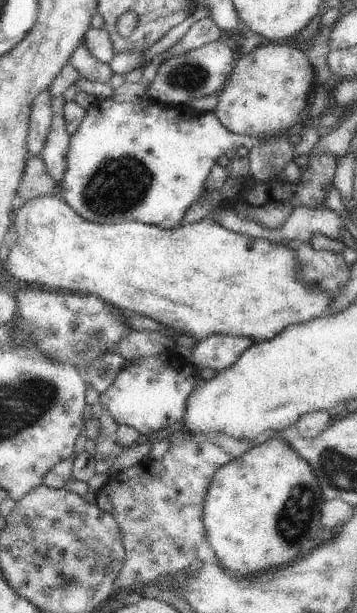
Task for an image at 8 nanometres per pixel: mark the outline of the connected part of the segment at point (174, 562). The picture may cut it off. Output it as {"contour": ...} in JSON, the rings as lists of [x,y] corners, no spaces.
{"contour":[[[194,438],[191,440],[186,440],[184,443],[178,445],[173,445],[170,450],[165,454],[164,458],[159,460],[153,460],[150,457],[145,460],[133,465],[124,472],[118,472],[112,474],[111,479],[108,481],[108,484],[104,487],[101,487],[95,494],[94,503],[105,512],[108,512],[110,515],[113,515],[115,522],[119,525],[119,530],[121,531],[123,546],[125,549],[125,560],[121,570],[119,571],[118,577],[114,580],[113,591],[118,591],[122,589],[122,595],[130,590],[140,590],[144,585],[154,583],[155,581],[160,581],[162,578],[165,578],[168,575],[174,575],[180,570],[184,570],[190,567],[197,561],[197,551],[202,545],[202,541],[207,537],[205,523],[204,523],[204,506],[205,501],[209,492],[209,485],[211,484],[214,474],[223,466],[226,465],[230,460],[230,457],[220,451],[218,443],[214,442],[197,442]]]}

